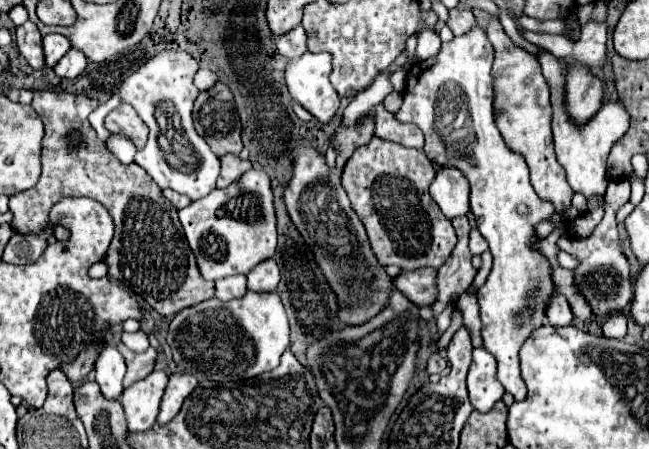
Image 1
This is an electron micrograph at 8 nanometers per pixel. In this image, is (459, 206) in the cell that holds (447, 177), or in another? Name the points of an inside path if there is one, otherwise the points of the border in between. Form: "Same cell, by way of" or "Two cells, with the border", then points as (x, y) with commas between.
Same cell, by way of (443, 194)

